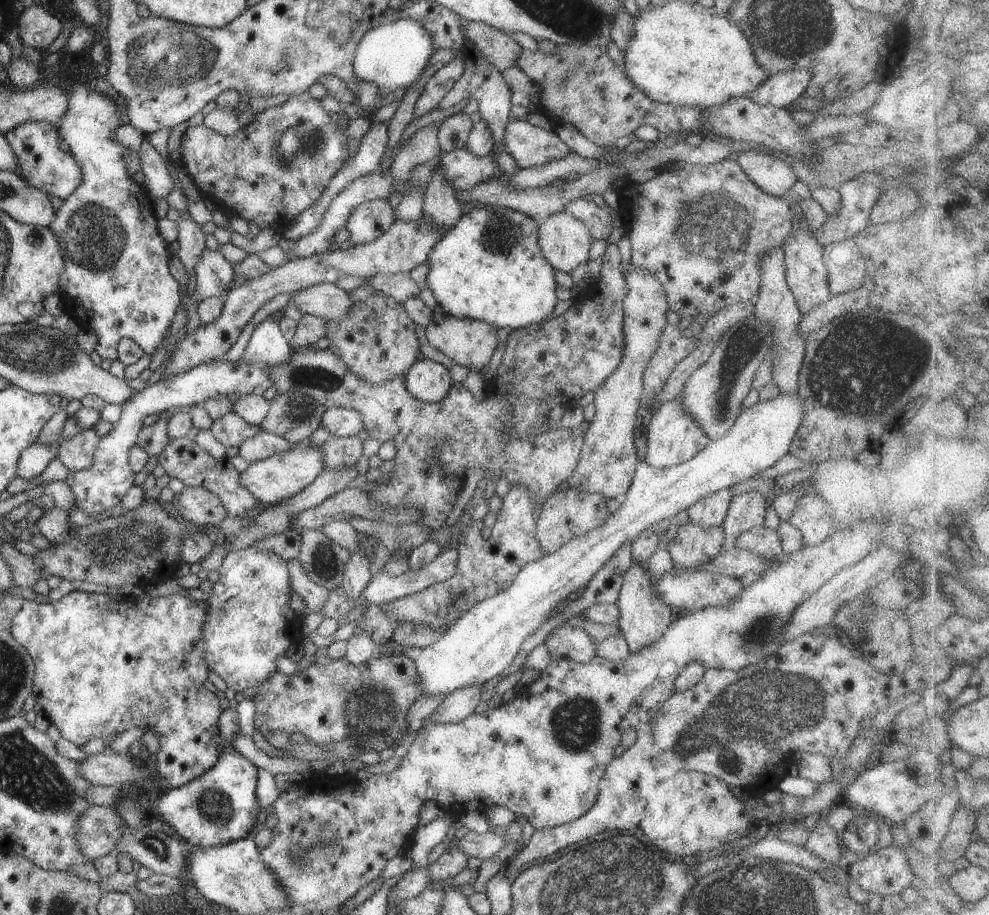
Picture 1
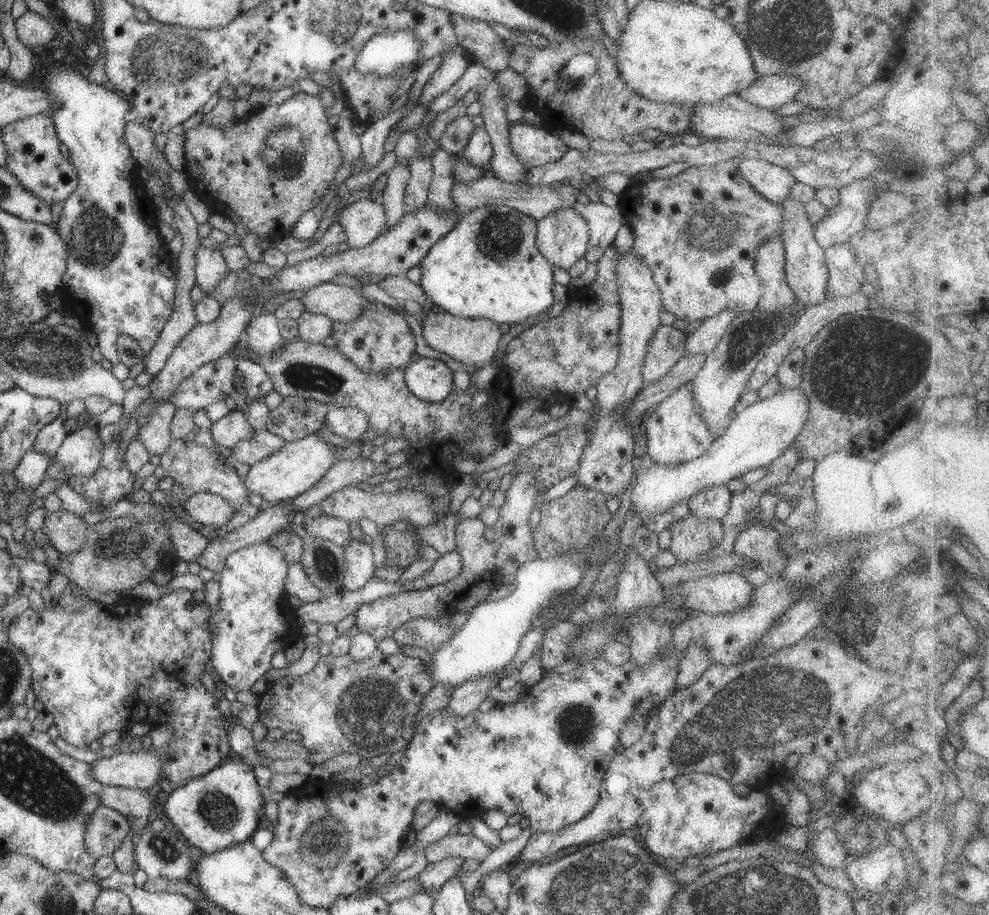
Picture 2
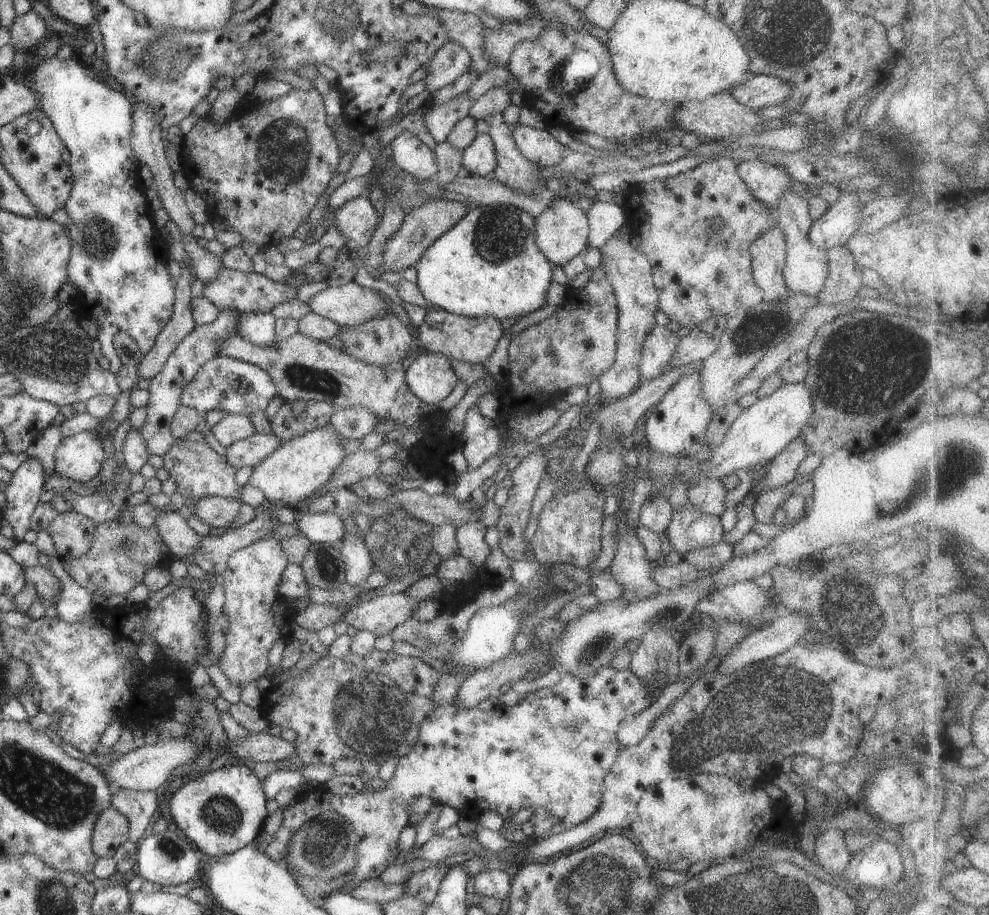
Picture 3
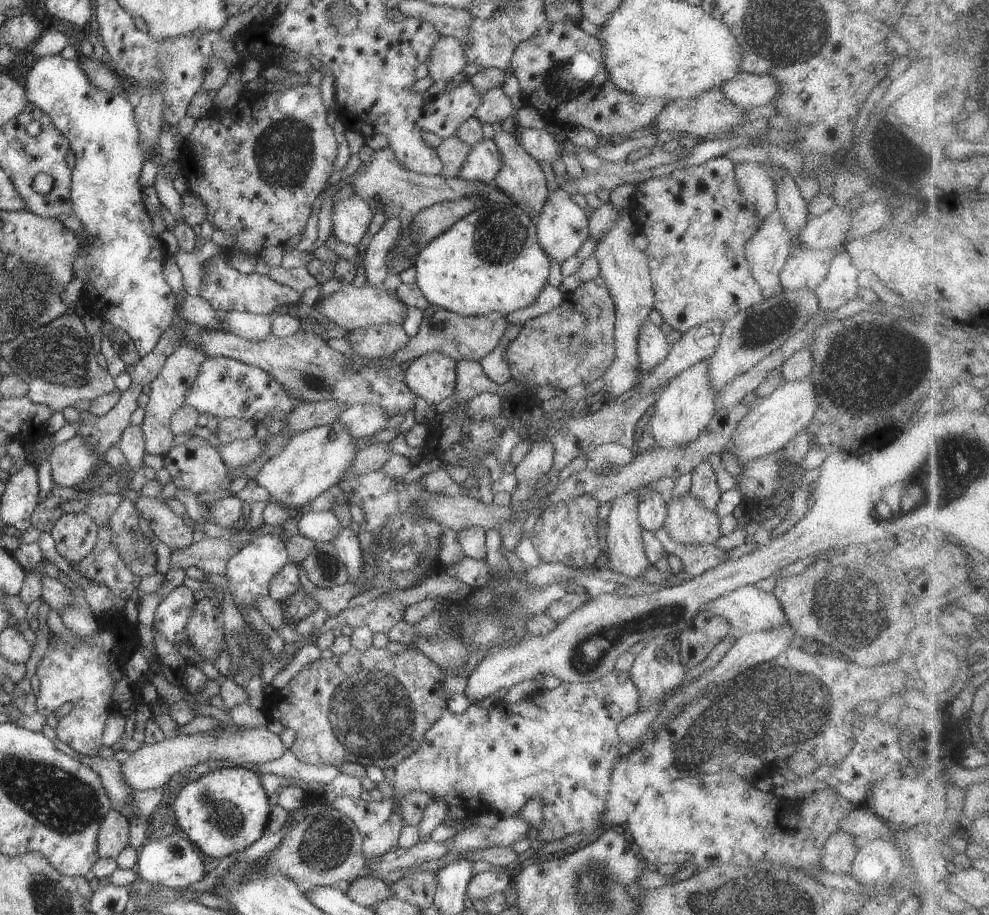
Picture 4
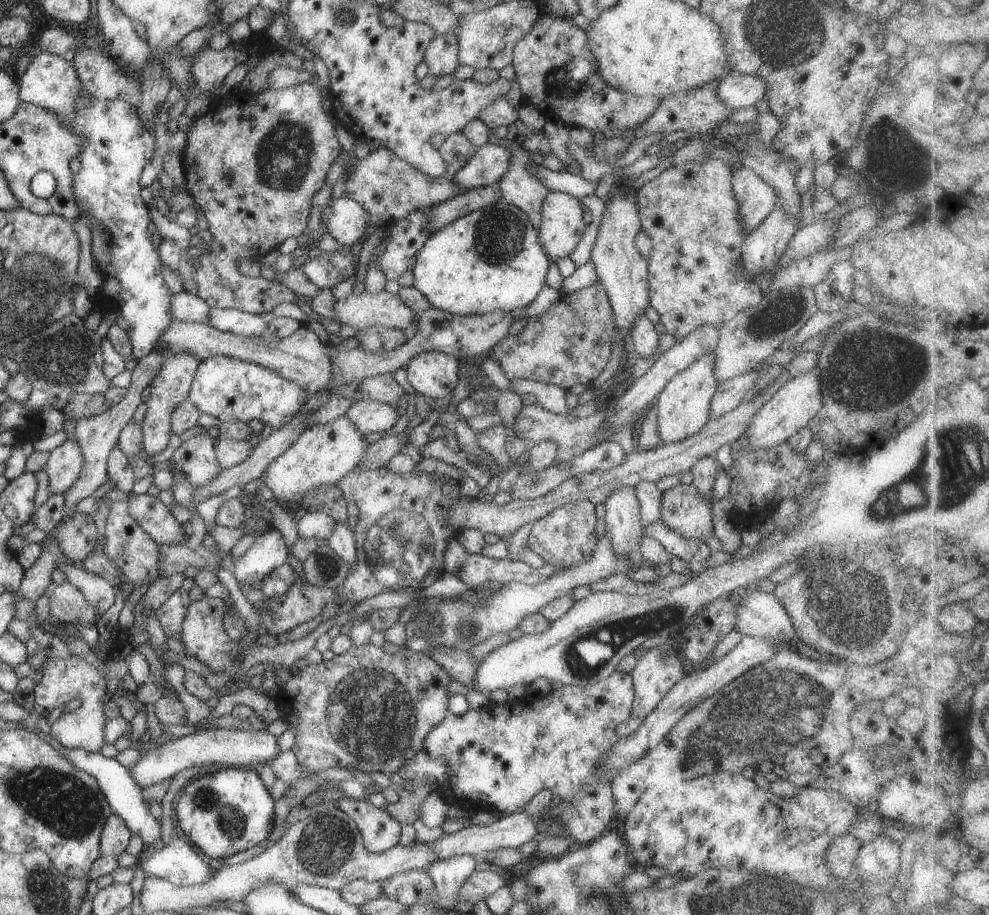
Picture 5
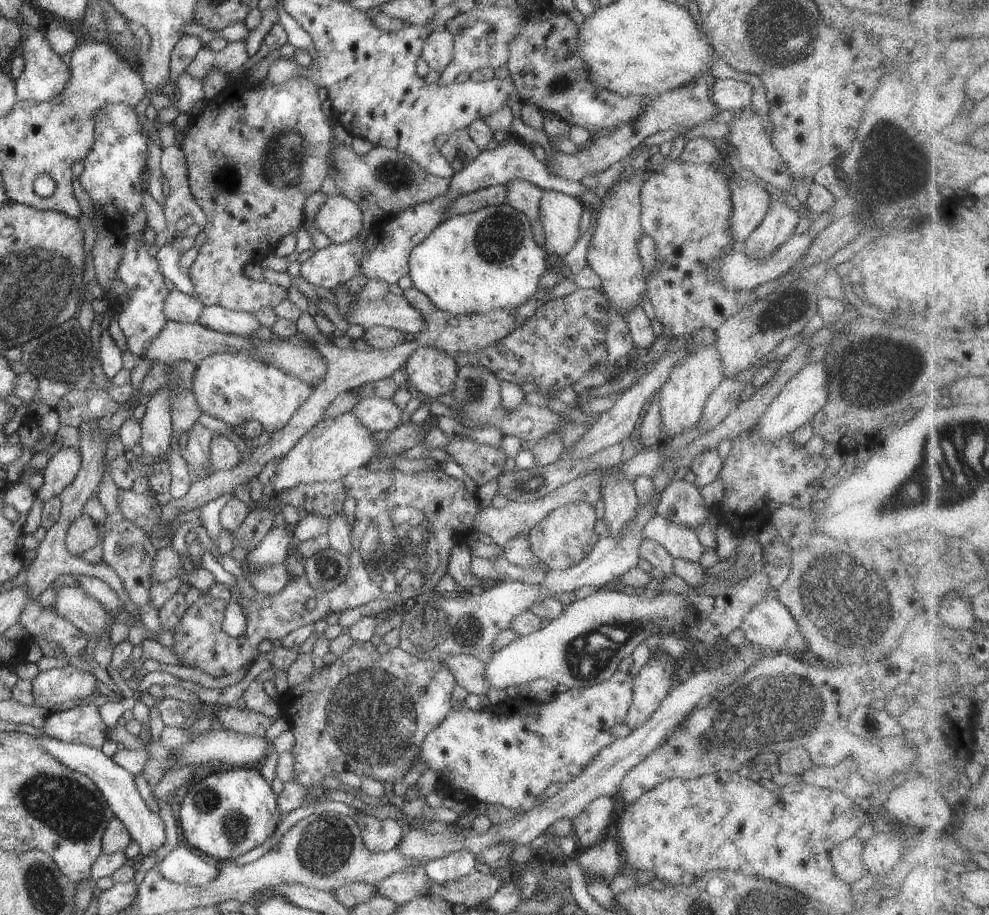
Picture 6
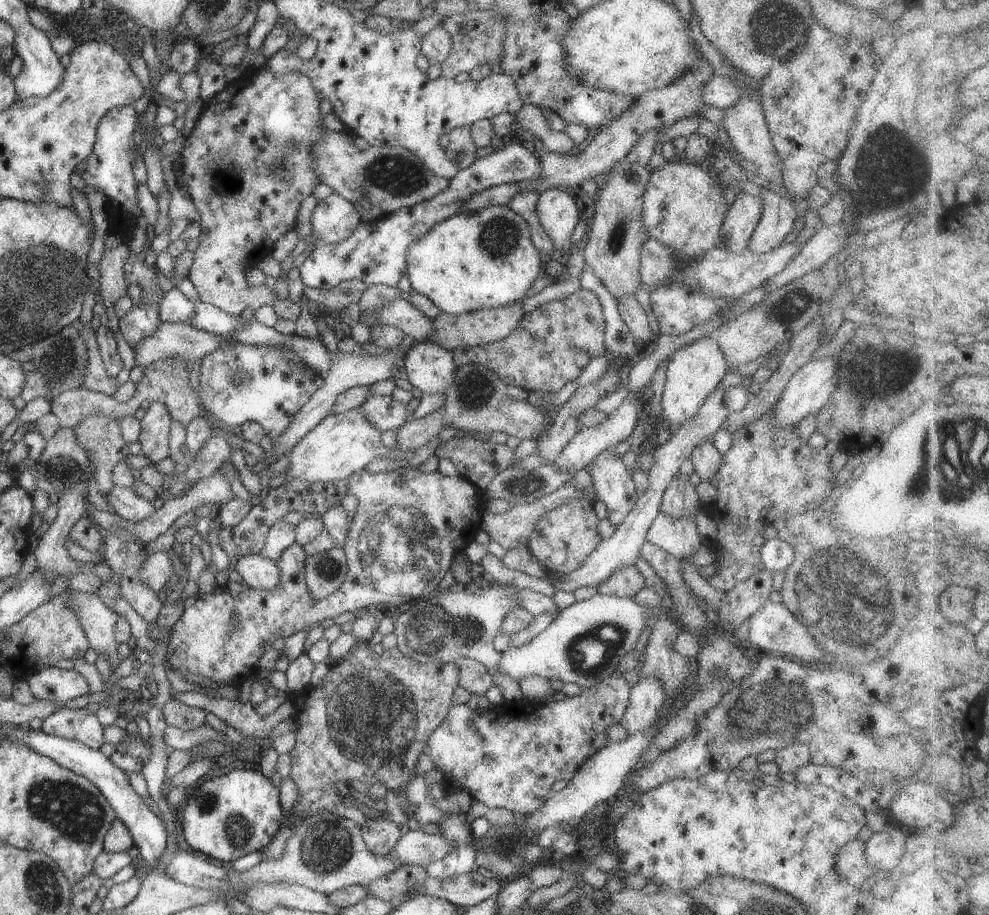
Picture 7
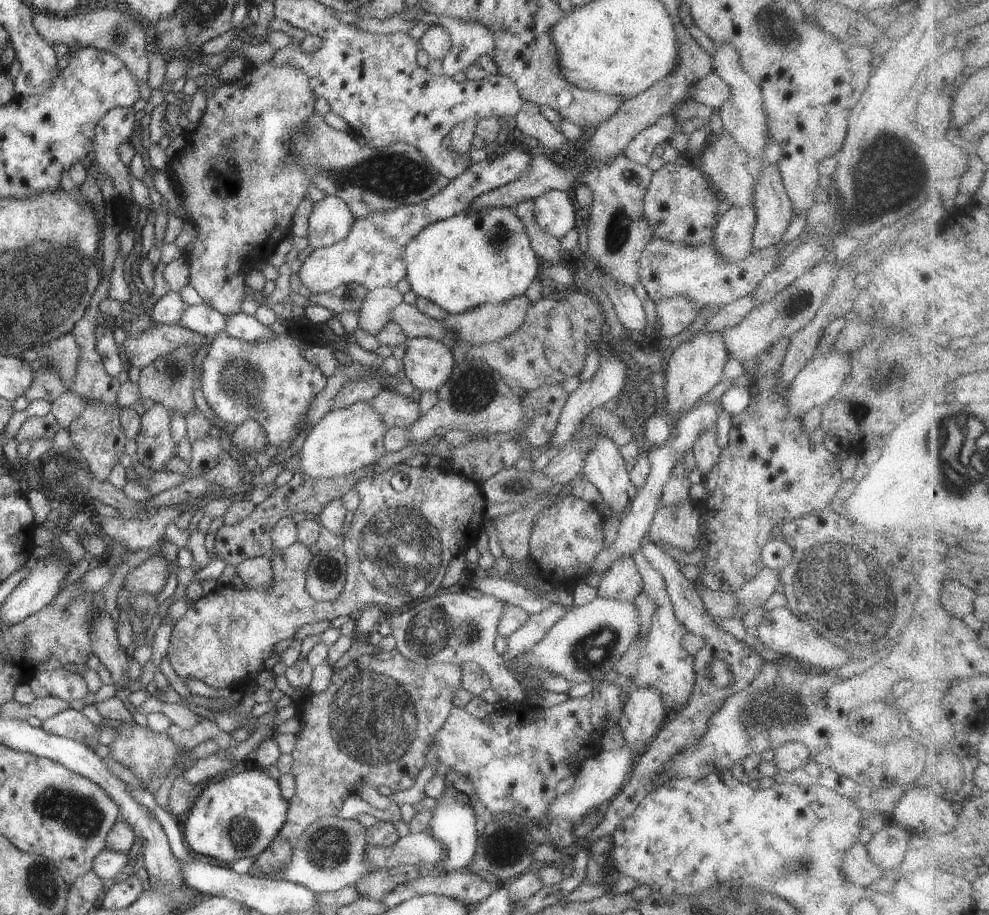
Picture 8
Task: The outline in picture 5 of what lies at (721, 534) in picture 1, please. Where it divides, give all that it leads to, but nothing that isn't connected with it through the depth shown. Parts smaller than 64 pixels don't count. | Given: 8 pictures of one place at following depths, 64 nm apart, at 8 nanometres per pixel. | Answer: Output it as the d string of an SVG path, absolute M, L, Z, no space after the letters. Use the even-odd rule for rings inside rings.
M680 482L663 493L661 520L668 528L704 543L716 530L711 507L693 483Z

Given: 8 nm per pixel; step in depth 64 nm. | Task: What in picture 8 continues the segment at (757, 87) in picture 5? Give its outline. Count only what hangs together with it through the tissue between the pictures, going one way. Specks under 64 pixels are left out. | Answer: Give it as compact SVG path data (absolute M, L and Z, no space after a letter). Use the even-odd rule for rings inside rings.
M712 72L705 78L698 80L690 88L690 96L694 102L709 106L712 109L720 110L726 100L732 96L732 88Z

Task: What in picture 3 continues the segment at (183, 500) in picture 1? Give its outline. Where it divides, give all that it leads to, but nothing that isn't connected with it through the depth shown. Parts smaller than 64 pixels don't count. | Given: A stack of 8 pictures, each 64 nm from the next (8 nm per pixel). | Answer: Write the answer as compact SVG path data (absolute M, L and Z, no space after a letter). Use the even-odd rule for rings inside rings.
M202 497L193 502L192 513L214 528L226 528L238 516L241 501L224 497Z

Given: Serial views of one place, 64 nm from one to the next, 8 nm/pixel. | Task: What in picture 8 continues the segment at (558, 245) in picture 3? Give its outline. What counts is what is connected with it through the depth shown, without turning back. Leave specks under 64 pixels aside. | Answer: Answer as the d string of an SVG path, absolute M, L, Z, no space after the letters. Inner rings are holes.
M548 190L534 199L535 218L545 233L561 240L575 227L577 204L572 193Z

